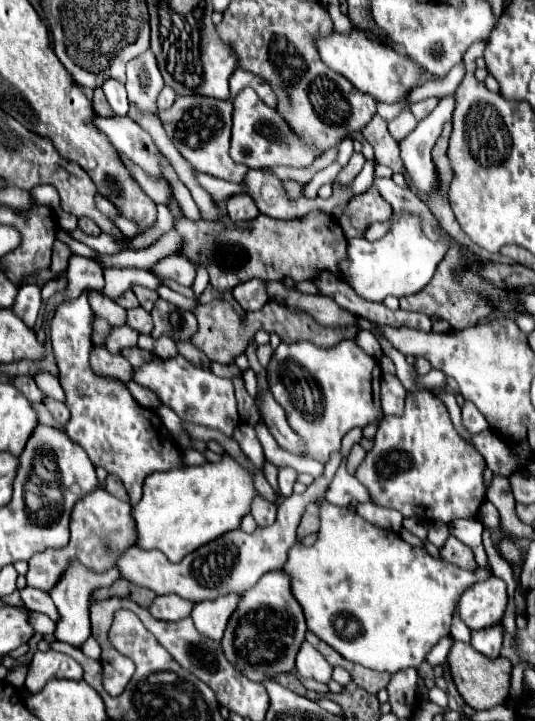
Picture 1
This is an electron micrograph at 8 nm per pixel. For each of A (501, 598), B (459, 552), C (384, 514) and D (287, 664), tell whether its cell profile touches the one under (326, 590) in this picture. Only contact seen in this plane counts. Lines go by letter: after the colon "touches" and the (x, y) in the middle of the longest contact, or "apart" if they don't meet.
A: touches (472, 585)
B: touches (458, 566)
C: touches (375, 524)
D: touches (295, 598)

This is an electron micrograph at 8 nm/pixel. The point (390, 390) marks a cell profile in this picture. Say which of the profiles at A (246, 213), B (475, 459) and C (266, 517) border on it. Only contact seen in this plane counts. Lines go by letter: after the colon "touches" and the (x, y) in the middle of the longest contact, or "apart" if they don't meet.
A: apart
B: touches (403, 407)
C: apart

